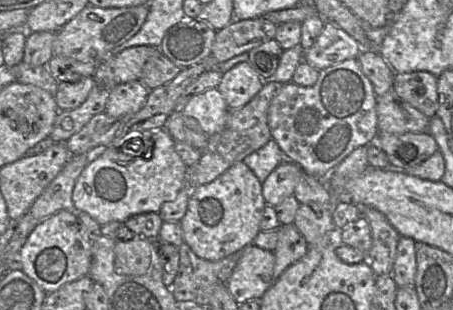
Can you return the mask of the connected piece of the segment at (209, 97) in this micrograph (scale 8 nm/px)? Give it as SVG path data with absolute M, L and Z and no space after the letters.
M217 88L194 95L182 110L184 117L197 121L209 136L224 128L228 112L229 108Z

